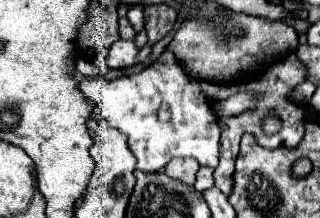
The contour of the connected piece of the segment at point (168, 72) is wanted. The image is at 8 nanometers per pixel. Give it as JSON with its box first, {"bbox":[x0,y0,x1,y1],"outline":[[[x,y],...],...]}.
{"bbox":[81,49,219,173],"outline":[[[167,49],[161,53],[161,57],[151,63],[147,69],[141,73],[133,75],[123,75],[117,79],[105,79],[105,77],[95,77],[95,79],[81,79],[81,91],[85,97],[93,103],[93,115],[101,115],[111,127],[119,129],[123,135],[127,135],[127,143],[131,153],[137,157],[137,169],[143,173],[155,173],[163,169],[171,159],[175,157],[195,157],[199,165],[207,167],[217,167],[219,161],[219,123],[217,115],[213,113],[209,101],[205,95],[201,95],[201,89],[197,83],[185,75],[185,71],[179,67],[175,55]]]}

